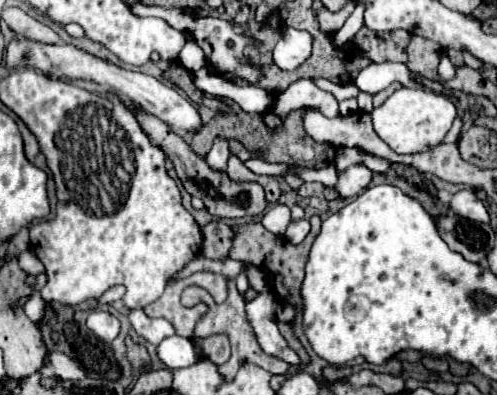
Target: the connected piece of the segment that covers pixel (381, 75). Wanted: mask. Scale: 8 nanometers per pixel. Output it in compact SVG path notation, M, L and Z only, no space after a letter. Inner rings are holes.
M372 63L356 77L358 89L370 95L384 91L394 81L400 81L406 87L418 87L418 83L410 79L410 71L404 63Z

